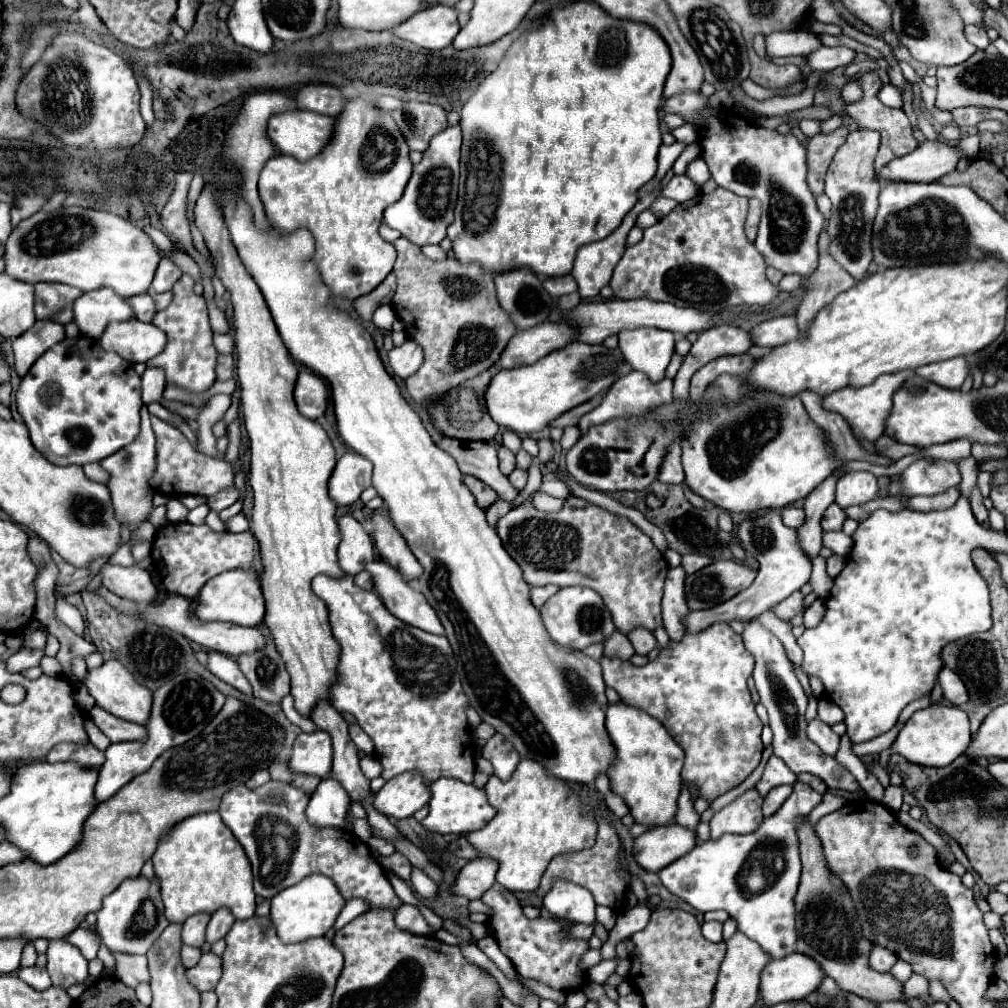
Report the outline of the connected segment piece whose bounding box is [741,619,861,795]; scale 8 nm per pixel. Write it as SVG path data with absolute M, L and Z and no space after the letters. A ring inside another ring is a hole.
M759 619L747 621L741 637L743 637L747 651L755 657L753 679L755 679L755 687L757 687L757 693L761 697L761 703L767 707L767 713L769 713L769 727L773 729L773 753L777 757L781 757L793 773L817 775L827 783L829 789L843 789L843 791L849 791L853 795L861 793L857 779L843 765L839 765L835 761L835 757L821 753L819 747L807 739L807 735L805 735L805 727L807 727L805 707L807 707L809 699L803 693L801 685L797 681L797 675L793 673L793 665L791 665L789 657L785 655L785 649L781 647L779 639L769 629L761 627Z

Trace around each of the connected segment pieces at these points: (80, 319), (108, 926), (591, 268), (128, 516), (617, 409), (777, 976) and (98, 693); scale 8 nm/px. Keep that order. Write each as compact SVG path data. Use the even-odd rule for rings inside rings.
M109 287L83 293L75 301L73 311L81 333L93 339L99 339L111 321L133 319L133 307L129 307L129 301L121 299L115 291L109 291Z
M143 875L125 879L113 893L109 893L103 899L103 907L97 911L97 931L101 933L101 941L109 947L109 951L121 951L121 953L139 953L145 955L149 951L149 947L153 945L153 941L163 933L163 929L169 925L169 921L163 915L163 903L161 903L161 887L159 887L159 879L147 879ZM149 899L153 901L155 909L157 909L157 923L151 931L137 931L137 913L141 909L141 903Z
M661 182L655 184L652 193L643 197L635 204L633 209L627 213L627 217L623 219L623 223L621 223L609 237L605 237L605 239L601 239L601 241L595 241L595 243L589 243L589 245L585 245L585 247L579 249L577 259L575 259L575 267L573 267L571 275L575 277L575 281L577 281L577 285L579 285L581 297L585 297L585 299L597 297L599 291L601 291L601 287L609 283L611 273L613 273L613 267L617 265L617 261L621 259L621 255L623 255L623 251L625 251L625 237L627 237L629 229L635 225L639 213L649 209L653 201L661 194L661 188Z
M143 405L141 407L141 431L137 435L137 439L133 443L129 443L127 447L123 447L121 451L101 459L101 467L111 475L107 487L111 491L111 499L113 499L113 509L115 509L115 515L121 523L127 523L129 529L133 531L137 523L145 521L149 517L149 513L153 511L153 503L151 503L151 497L147 495L147 489L149 489L149 477L153 475L155 471L155 435L153 435L153 429L151 429L151 419L149 419L149 411L147 407Z
M633 371L621 379L617 379L617 383L613 383L613 389L605 393L603 401L599 407L595 407L591 413L583 415L579 420L579 429L580 431L587 431L591 425L599 425L603 421L609 421L609 419L615 419L615 417L629 417L629 415L641 415L643 411L649 411L657 405L663 405L663 403L671 403L673 395L673 381L671 379L663 379L663 381L649 381L649 377L641 371Z
M787 955L779 961L771 961L761 971L759 999L765 1007L785 1001L801 1001L817 989L823 977L821 967L807 955Z
M105 661L99 669L93 669L93 671L87 673L87 679L83 681L83 685L89 689L89 693L97 701L97 705L101 709L109 711L111 715L117 715L119 719L141 723L141 725L145 725L149 721L147 717L151 715L153 693L147 687L141 687L133 679L133 675L129 675L129 671L125 671L125 667L121 667L121 663L117 663L117 661Z

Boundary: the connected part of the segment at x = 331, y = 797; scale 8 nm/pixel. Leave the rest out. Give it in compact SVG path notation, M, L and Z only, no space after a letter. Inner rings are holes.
M327 777L317 785L305 813L309 823L317 827L343 829L349 803L351 803L349 793L341 787L341 783L337 783L337 779L333 777Z

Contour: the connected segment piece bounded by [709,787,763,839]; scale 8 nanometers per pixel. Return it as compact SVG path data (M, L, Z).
M753 787L725 805L711 819L711 839L719 839L723 833L751 833L759 827L763 797Z

